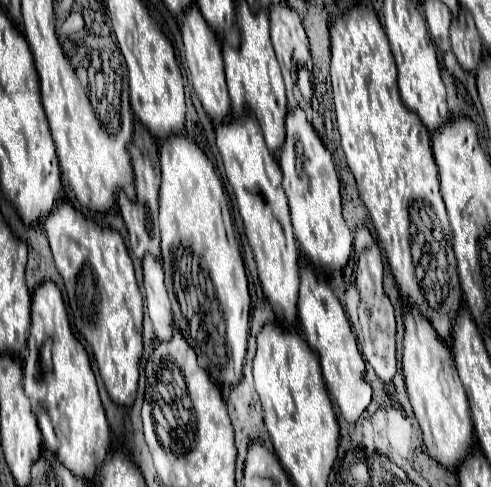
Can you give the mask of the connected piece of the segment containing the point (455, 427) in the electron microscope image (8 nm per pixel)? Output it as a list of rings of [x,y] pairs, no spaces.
[[[408,306],[404,314],[404,360],[402,360],[402,372],[406,378],[406,388],[410,396],[412,410],[416,414],[416,420],[420,424],[420,430],[424,434],[424,444],[434,460],[440,464],[454,468],[464,458],[472,444],[472,418],[468,412],[468,398],[464,392],[464,386],[458,378],[454,356],[450,348],[434,334],[434,328],[414,306]]]

